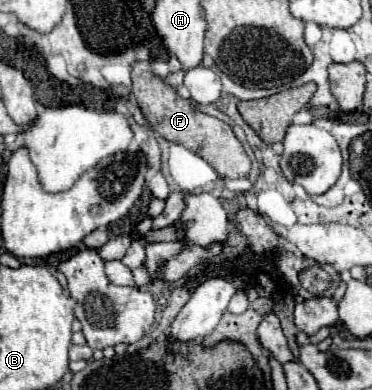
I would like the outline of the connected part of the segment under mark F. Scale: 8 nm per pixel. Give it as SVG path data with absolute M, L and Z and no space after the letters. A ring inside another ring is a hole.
M134 62L132 66L132 94L148 118L150 126L158 130L168 142L178 142L188 150L202 156L208 164L216 168L218 174L228 178L244 178L250 172L250 158L246 156L240 140L234 136L232 128L208 114L202 114L190 100L178 96L178 92L166 84L162 78L154 76L150 62Z

